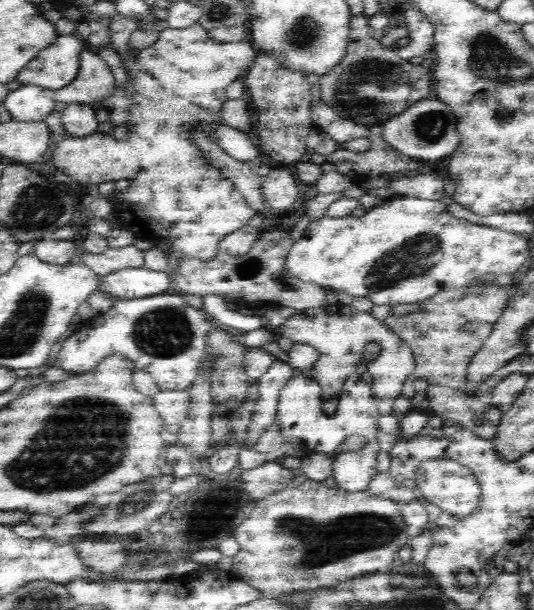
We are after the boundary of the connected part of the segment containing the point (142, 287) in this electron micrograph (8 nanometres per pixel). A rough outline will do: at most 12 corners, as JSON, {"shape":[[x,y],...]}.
{"shape":[[122,269],[102,276],[117,300],[168,294],[170,273]]}

